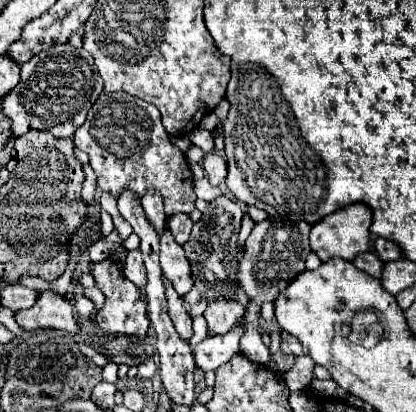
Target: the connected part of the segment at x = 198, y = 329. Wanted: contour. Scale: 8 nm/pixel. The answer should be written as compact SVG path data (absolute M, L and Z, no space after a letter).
M203 315L193 319L193 332L193 336L189 341L191 350L200 340L204 340L208 336L207 323Z

